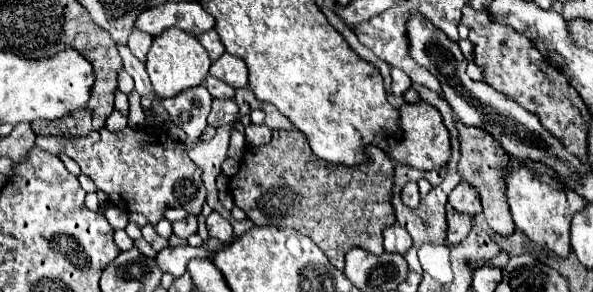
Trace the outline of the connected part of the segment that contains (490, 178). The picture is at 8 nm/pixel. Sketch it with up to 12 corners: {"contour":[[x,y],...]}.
{"contour":[[459,124],[459,174],[477,188],[487,224],[515,224],[499,168],[511,160],[487,132]]}

